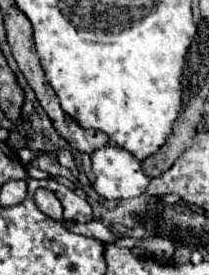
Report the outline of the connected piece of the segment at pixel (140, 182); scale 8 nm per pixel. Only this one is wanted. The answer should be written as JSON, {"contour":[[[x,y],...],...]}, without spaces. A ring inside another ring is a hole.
{"contour":[[[110,145],[92,153],[92,171],[96,175],[94,191],[104,199],[138,197],[150,181],[134,155]]]}

